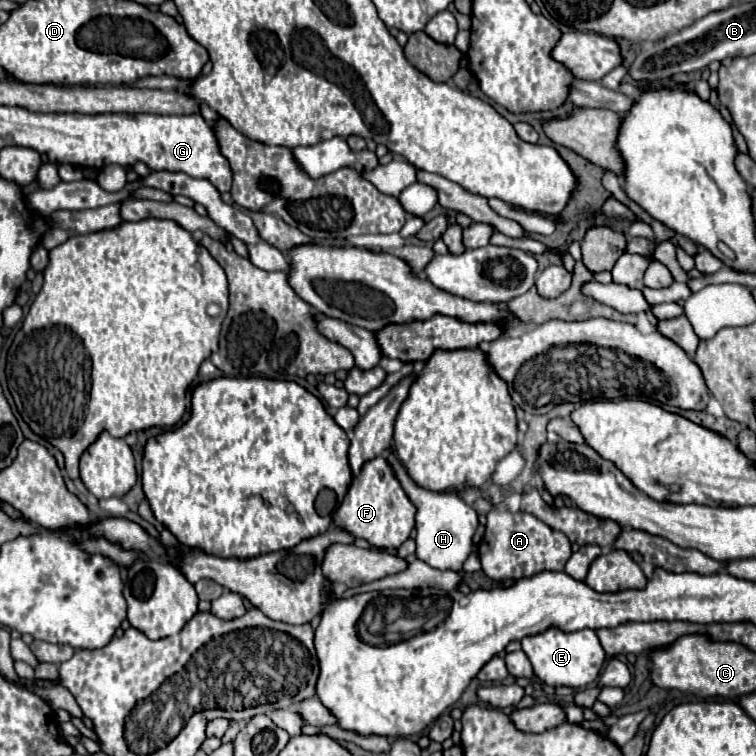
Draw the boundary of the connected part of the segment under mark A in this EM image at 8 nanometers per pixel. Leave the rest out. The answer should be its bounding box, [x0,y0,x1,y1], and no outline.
[478,508,570,580]

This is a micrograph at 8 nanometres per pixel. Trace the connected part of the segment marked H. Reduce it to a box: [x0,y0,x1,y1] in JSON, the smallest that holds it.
[388,452,478,570]

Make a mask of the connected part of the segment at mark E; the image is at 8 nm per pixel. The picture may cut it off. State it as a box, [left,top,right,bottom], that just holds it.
[522,628,606,690]

